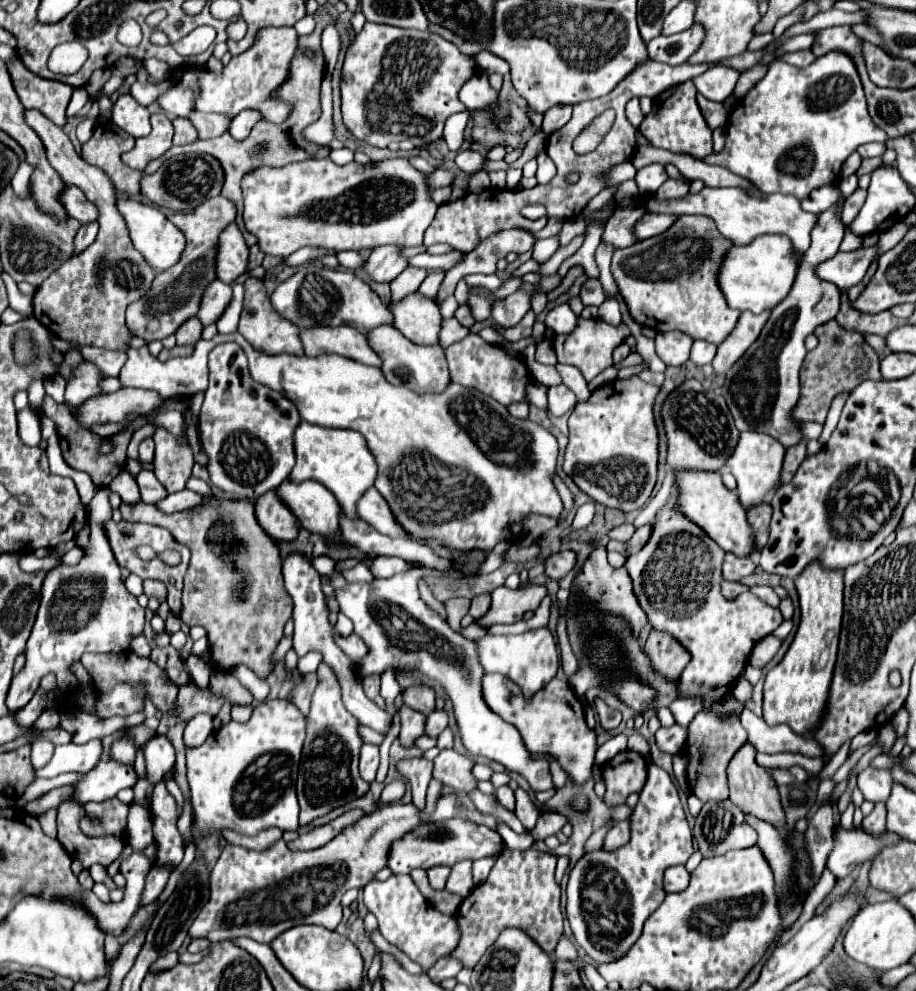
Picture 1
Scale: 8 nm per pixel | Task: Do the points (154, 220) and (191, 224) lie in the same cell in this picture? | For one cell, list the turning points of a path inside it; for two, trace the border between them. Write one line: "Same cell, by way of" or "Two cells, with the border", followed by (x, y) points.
Two cells, with the border (156, 273), (170, 270), (175, 264), (178, 264), (186, 246), (185, 235), (181, 229), (178, 229), (169, 220), (167, 212)

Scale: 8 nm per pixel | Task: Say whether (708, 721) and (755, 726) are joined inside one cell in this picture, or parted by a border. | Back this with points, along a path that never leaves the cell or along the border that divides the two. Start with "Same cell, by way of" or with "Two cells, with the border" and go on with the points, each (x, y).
Two cells, with the border (744, 707), (739, 713), (724, 713), (720, 717), (728, 723), (739, 721), (748, 735), (746, 743)

